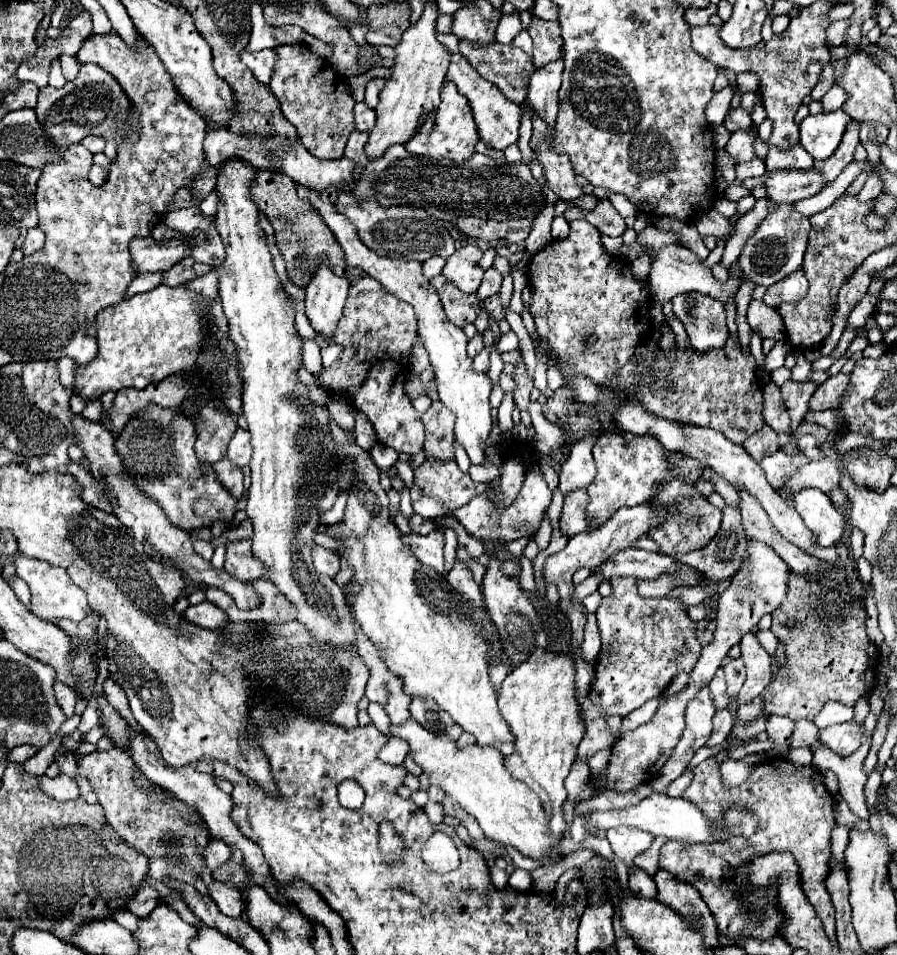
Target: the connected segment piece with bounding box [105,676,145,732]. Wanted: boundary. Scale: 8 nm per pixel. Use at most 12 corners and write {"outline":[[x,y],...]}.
{"outline":[[111,676],[105,680],[105,698],[137,732],[145,732],[133,718],[129,700]]}

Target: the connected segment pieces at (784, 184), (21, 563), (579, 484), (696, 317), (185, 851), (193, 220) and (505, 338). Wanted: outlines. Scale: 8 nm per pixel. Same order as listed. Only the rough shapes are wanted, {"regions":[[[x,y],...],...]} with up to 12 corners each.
{"regions":[[[817,170],[767,172],[773,202],[797,202],[825,184]],[[11,556],[47,622],[85,618],[87,596],[45,560]],[[581,438],[561,466],[559,490],[587,488],[597,474],[595,440]],[[677,294],[673,312],[697,352],[729,338],[723,302]],[[119,748],[77,762],[105,818],[149,874],[195,884],[209,844],[135,784]],[[197,208],[169,210],[165,224],[191,234],[207,230],[215,220],[201,216]],[[510,330],[495,344],[500,352],[518,349],[518,338]]]}

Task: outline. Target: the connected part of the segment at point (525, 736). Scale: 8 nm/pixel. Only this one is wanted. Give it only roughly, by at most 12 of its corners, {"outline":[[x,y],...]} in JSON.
{"outline":[[535,650],[497,704],[515,736],[505,768],[563,836],[585,728],[573,658]]}

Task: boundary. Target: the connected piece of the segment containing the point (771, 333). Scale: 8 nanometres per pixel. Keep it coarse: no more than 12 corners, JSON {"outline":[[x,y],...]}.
{"outline":[[751,300],[747,322],[761,338],[785,334],[777,308]]}

